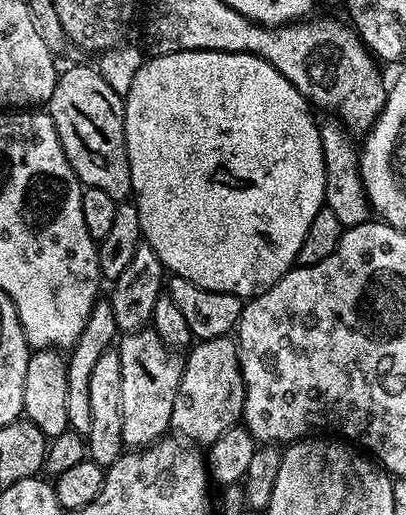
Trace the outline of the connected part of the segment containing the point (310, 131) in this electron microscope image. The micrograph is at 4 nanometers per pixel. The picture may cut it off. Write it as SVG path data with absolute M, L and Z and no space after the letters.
M178 50L148 57L137 69L123 103L125 144L131 173L131 194L141 216L142 241L153 248L164 271L184 278L206 290L225 292L244 300L263 294L296 265L305 232L313 224L313 216L324 209L325 160L321 152L320 123L311 115L313 106L296 86L273 64L255 54L238 54L224 50Z

